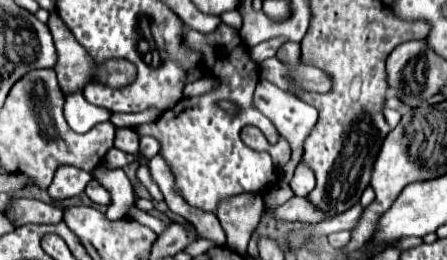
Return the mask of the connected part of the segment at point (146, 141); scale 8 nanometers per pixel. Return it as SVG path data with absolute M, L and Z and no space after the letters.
M142 136L142 138L140 138L140 152L138 152L138 154L132 154L132 156L134 156L134 160L136 160L136 158L140 160L140 156L146 158L146 160L150 160L152 156L158 154L158 150L160 150L160 144L158 144L156 138L152 138L152 136Z

